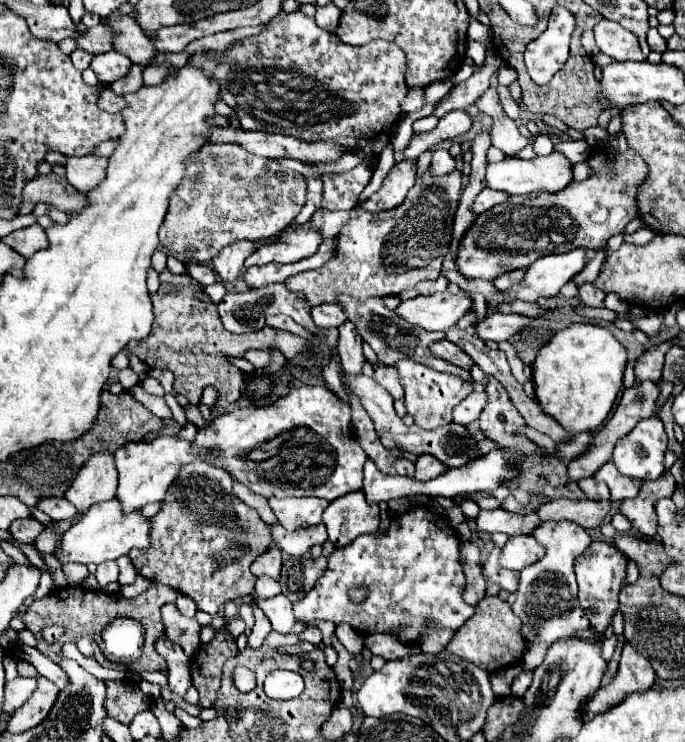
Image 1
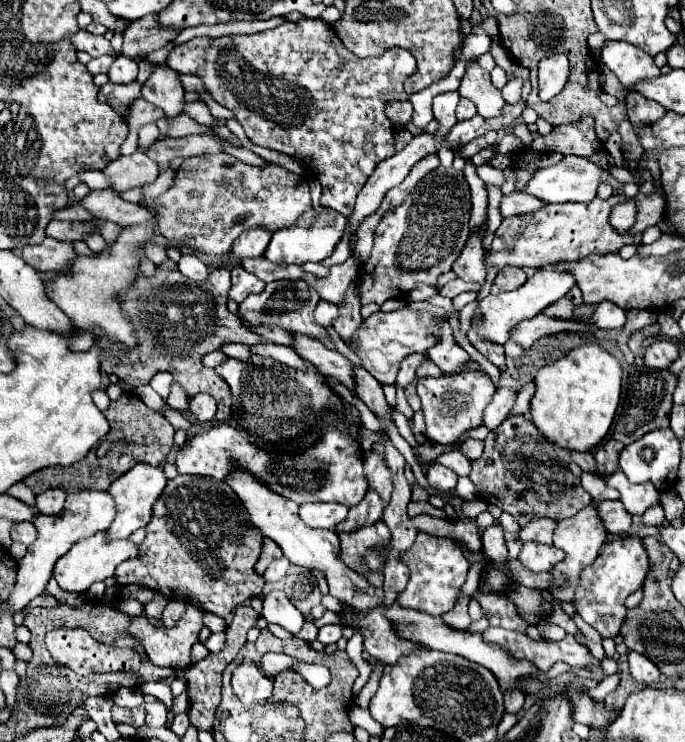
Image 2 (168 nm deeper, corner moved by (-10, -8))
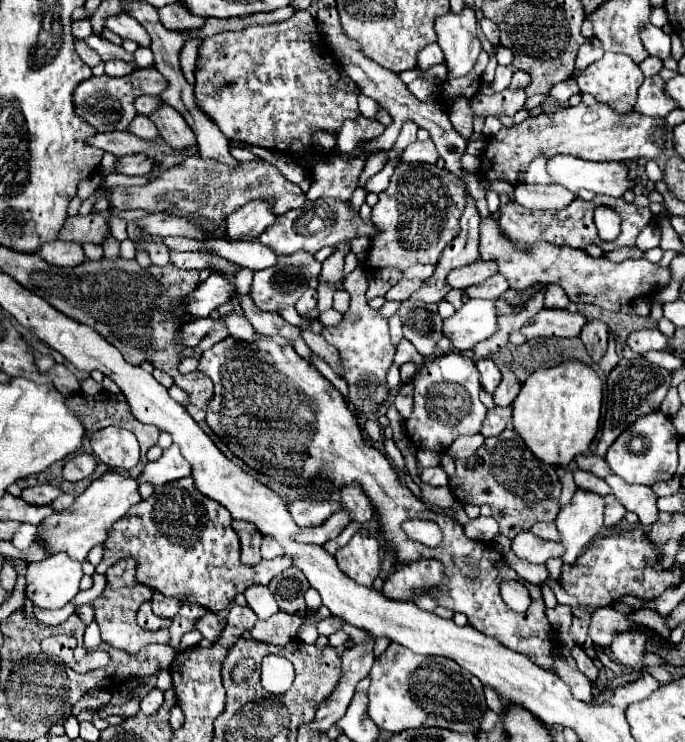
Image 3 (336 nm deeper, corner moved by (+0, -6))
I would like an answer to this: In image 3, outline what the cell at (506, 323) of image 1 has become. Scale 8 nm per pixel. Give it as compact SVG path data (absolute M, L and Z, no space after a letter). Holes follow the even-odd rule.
M542 309L520 329L520 333L526 339L576 337L580 335L580 329L584 327L584 323L586 323L586 317L580 313L570 313L562 309Z

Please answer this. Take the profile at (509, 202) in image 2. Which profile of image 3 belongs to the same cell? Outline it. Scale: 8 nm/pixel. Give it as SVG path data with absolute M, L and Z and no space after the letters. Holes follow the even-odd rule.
M526 185L514 187L514 203L526 209L562 209L576 195L558 185Z

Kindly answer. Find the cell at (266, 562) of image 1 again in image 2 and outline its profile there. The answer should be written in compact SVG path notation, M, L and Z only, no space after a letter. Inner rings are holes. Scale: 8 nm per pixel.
M264 537L264 539L262 539L262 553L260 553L260 557L258 557L256 565L254 565L254 571L256 571L258 575L262 575L264 569L268 567L268 563L274 561L274 559L280 559L280 557L282 557L282 551L278 549L278 545L276 545L272 539Z

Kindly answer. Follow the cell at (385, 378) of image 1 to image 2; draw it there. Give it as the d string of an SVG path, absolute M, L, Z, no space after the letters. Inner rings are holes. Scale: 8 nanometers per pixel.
M414 353L414 355L410 355L410 357L406 357L404 361L402 361L402 365L400 365L400 371L398 371L398 379L396 379L396 383L398 385L402 385L402 387L406 387L416 375L416 367L420 365L420 363L424 363L426 361L426 355L424 353Z

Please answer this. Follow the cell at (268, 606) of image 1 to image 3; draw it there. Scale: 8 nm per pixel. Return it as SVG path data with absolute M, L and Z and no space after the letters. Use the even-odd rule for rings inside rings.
M252 585L244 591L248 607L260 617L260 619L268 619L274 613L278 613L278 603L274 599L274 595L268 591L268 587L264 585Z

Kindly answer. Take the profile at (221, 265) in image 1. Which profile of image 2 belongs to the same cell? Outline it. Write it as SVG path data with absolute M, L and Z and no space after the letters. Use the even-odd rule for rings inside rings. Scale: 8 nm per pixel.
M254 227L246 233L242 233L242 237L238 237L232 245L232 255L236 259L244 259L244 257L262 257L266 251L266 245L270 243L272 233L266 231L264 227Z

